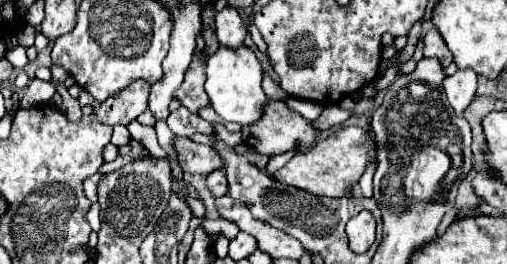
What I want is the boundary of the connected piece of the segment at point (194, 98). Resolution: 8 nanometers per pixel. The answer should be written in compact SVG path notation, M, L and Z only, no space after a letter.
M198 34L196 36L196 52L190 62L190 68L186 70L182 86L174 92L174 98L178 98L182 102L182 106L186 106L194 114L198 114L198 110L208 106L208 96L204 92L206 58L202 56L202 48L204 48L204 38L202 38L202 34Z

